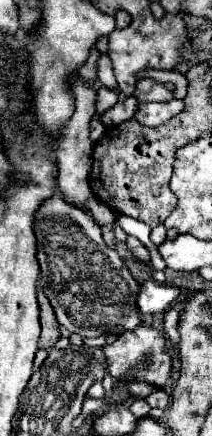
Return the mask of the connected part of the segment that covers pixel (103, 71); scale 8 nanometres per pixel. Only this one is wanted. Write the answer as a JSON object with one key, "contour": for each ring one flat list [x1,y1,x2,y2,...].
{"contour":[[101,55,97,61,97,79,107,87,107,89,117,89,117,81,111,69,111,61,107,55]]}

